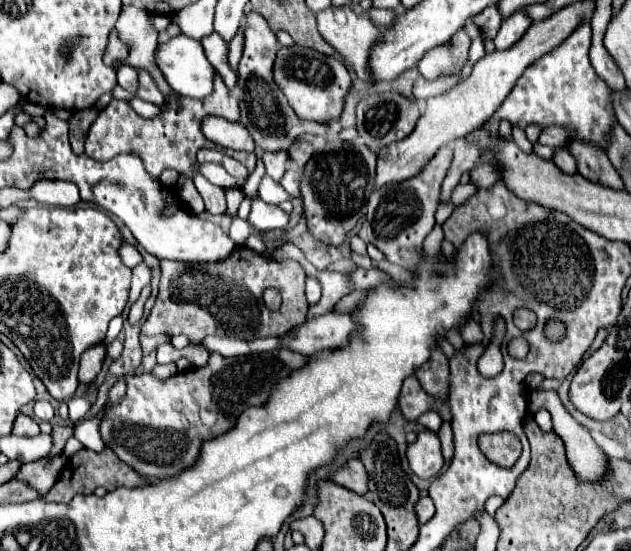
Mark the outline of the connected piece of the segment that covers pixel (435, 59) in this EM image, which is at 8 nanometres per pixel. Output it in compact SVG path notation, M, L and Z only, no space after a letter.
M459 29L451 41L431 49L419 63L417 69L425 79L435 79L437 75L447 75L449 71L459 71L467 63L471 37L465 29Z

